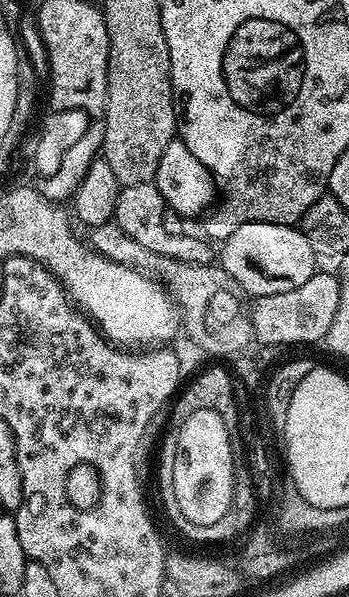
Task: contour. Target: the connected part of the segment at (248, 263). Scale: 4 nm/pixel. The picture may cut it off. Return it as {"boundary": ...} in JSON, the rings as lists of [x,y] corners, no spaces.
{"boundary":[[[241,223],[233,235],[221,242],[217,261],[223,264],[224,271],[232,277],[228,278],[235,285],[244,294],[252,293],[255,299],[265,295],[281,295],[281,291],[293,291],[293,287],[301,287],[301,283],[305,283],[317,271],[313,243],[309,243],[302,228],[281,223]]]}

